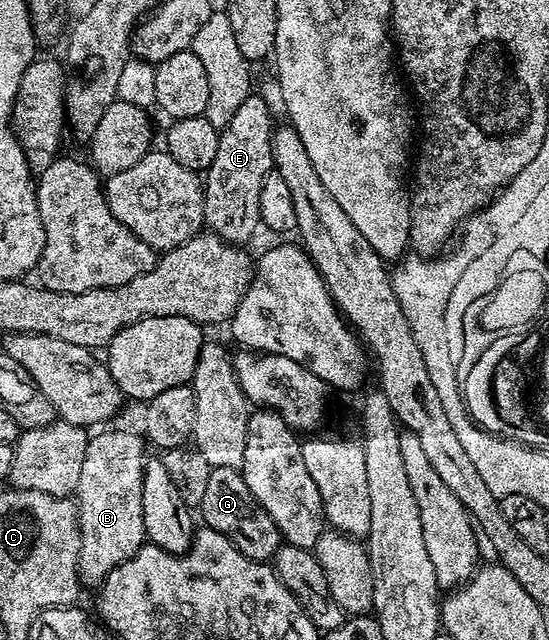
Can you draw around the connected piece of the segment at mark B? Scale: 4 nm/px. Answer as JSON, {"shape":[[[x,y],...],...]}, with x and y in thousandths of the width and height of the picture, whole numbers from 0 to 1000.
{"shape":[[[195,672],[175,684],[173,680],[160,683],[140,767],[148,831],[144,900],[153,917],[179,917],[213,881],[240,872],[264,850],[268,833],[257,769],[271,703],[262,686],[248,678],[239,672]]]}

